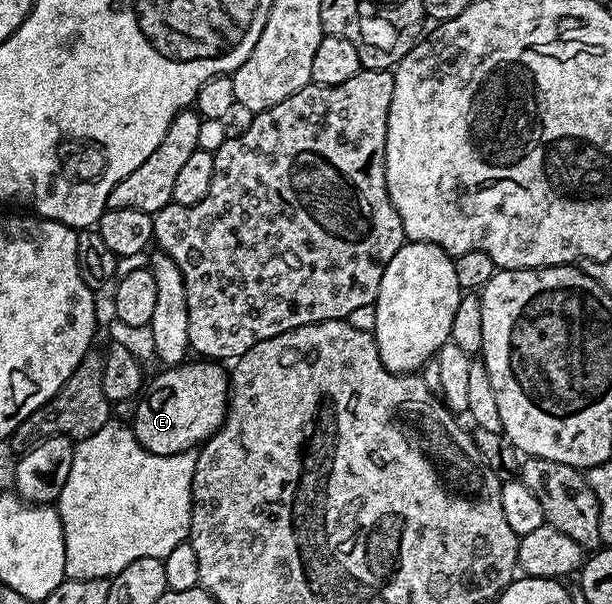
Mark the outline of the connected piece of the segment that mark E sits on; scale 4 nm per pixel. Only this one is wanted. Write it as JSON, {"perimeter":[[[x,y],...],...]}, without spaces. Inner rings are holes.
{"perimeter":[[[194,358],[189,362],[163,367],[154,381],[145,385],[138,409],[134,412],[132,427],[140,446],[157,456],[171,456],[197,449],[213,436],[214,431],[226,421],[226,409],[230,403],[230,377],[221,363],[205,358]]]}

